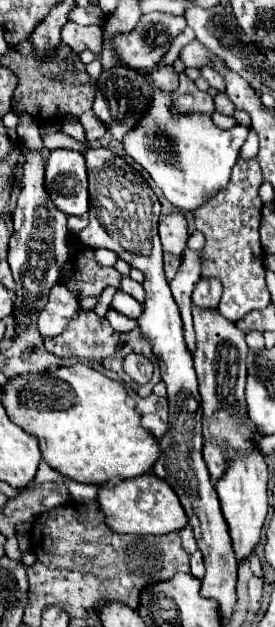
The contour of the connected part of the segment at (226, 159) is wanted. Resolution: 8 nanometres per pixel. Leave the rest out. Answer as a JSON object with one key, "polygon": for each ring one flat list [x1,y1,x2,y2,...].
{"polygon":[[172,67,152,73,150,79,154,83,150,109,142,117,140,125,134,127,134,133,126,135,126,141,122,141,124,151,150,173,172,205,180,207,182,211,196,211,230,181,238,151,248,137,248,127,236,125,224,131,214,125,212,117,202,113,174,113,168,93,170,89,178,87,178,75,172,71]]}

